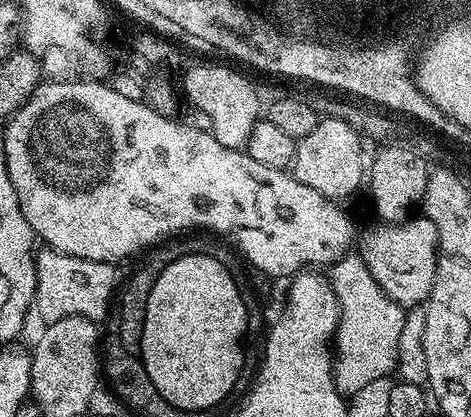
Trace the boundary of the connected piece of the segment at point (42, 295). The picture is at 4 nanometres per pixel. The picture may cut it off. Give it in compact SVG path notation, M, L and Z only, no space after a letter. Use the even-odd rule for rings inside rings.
M44 247L35 257L35 302L34 311L39 311L44 325L57 322L61 318L80 316L86 320L102 322L107 311L112 311L115 292L115 264L96 260L86 260L56 252Z

